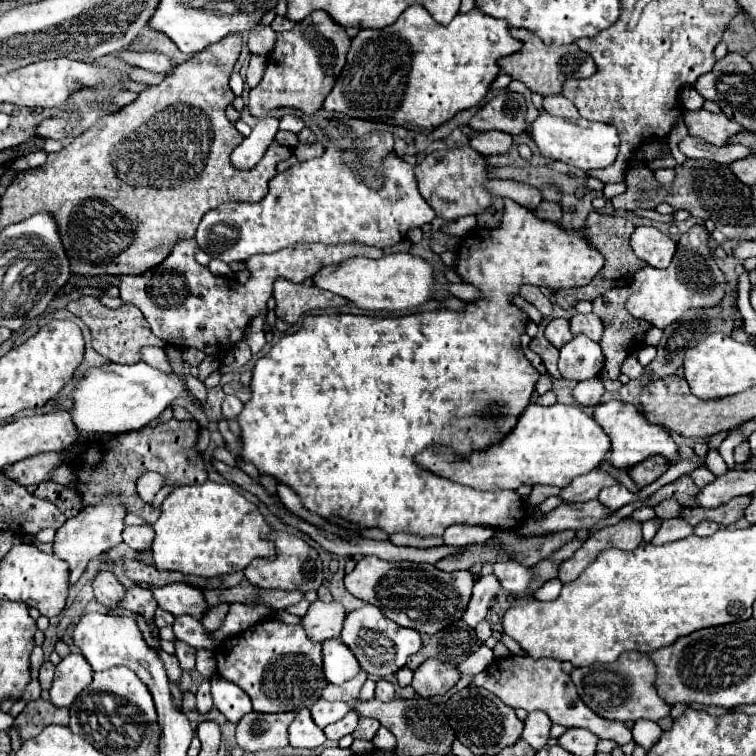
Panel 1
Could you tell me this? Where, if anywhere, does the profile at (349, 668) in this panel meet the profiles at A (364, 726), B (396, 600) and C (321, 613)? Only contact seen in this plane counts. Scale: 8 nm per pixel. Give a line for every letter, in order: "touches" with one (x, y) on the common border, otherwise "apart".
A: apart
B: apart
C: touches (329, 639)

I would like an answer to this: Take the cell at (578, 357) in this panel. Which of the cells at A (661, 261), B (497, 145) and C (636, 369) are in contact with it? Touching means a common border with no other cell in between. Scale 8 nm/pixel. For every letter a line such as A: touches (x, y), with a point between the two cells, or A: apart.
A: apart
B: apart
C: apart

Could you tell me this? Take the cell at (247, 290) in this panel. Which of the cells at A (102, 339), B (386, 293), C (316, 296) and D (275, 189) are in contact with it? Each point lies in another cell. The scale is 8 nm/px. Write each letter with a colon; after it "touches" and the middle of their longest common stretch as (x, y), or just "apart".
A: touches (146, 320)
B: touches (348, 258)
C: touches (284, 279)
D: touches (315, 242)

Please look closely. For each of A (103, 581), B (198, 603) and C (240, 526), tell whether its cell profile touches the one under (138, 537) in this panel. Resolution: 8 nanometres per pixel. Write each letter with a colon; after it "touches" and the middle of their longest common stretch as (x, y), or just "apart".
A: apart
B: apart
C: touches (153, 537)

